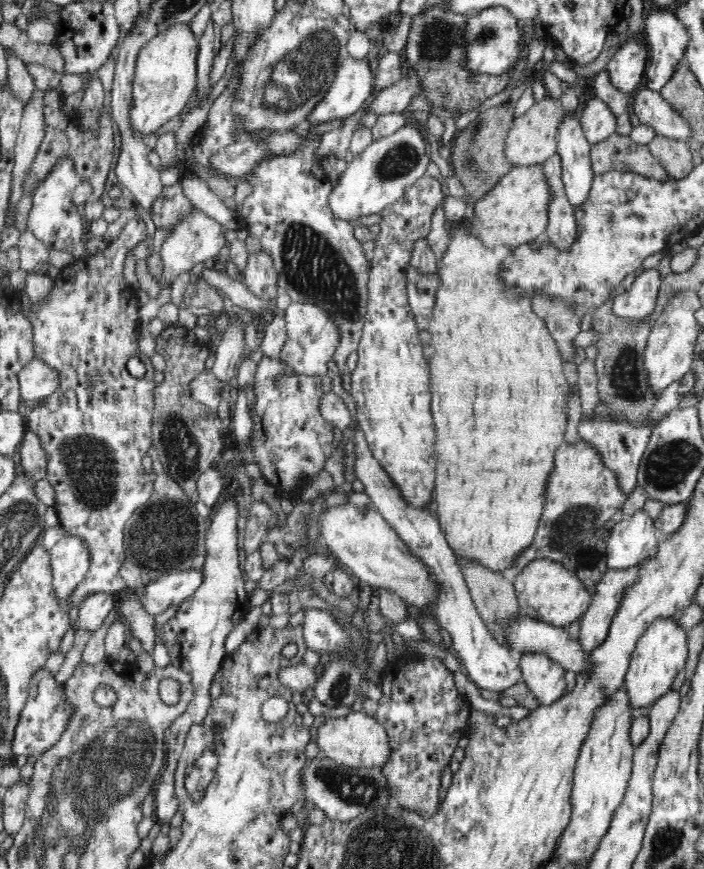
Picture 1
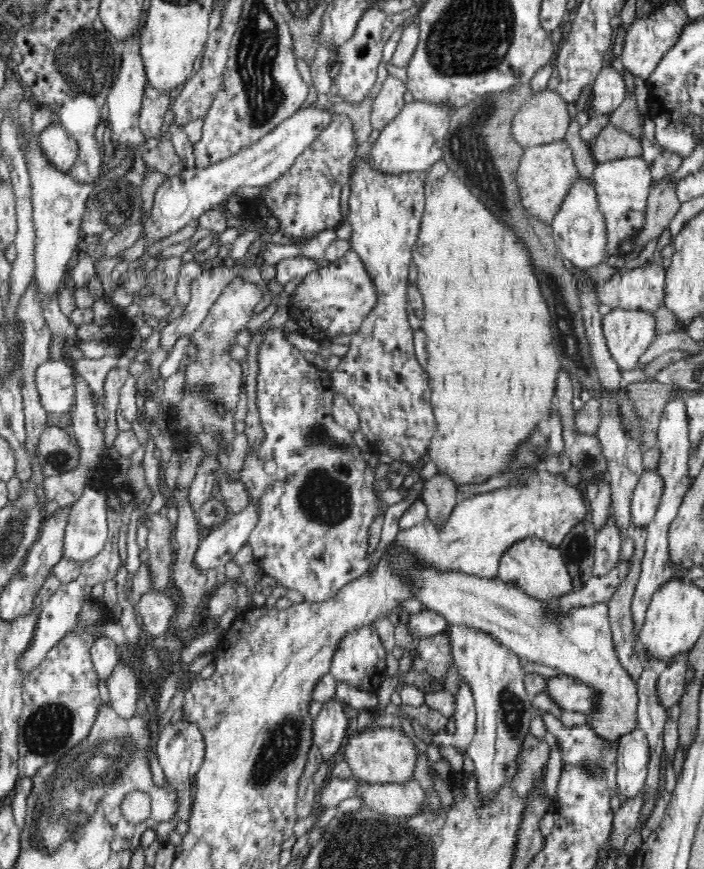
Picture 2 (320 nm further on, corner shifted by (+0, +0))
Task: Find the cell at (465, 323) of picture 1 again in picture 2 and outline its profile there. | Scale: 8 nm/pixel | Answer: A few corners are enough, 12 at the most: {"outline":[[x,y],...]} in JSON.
{"outline":[[446,162],[412,255],[460,485],[506,473],[559,358],[529,251]]}

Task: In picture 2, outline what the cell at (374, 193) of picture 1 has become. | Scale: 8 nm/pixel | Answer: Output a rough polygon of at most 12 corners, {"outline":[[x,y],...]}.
{"outline":[[413,100],[378,136],[369,162],[387,176],[443,160],[451,112]]}

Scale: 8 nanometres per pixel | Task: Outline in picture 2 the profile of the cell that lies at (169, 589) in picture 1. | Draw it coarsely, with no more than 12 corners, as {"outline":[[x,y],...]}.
{"outline":[[248,504],[198,544],[194,565],[223,569],[249,542],[258,505]]}

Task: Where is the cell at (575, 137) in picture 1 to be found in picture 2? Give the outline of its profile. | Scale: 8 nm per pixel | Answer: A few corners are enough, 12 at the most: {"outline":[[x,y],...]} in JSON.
{"outline":[[579,176],[550,225],[582,273],[606,260],[593,180]]}

